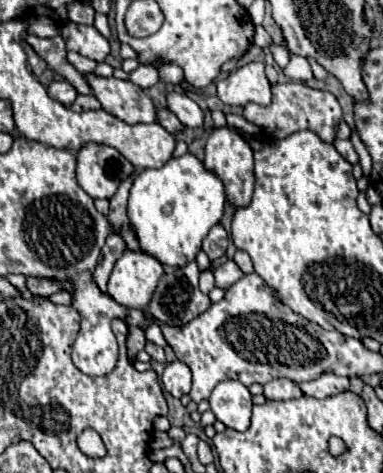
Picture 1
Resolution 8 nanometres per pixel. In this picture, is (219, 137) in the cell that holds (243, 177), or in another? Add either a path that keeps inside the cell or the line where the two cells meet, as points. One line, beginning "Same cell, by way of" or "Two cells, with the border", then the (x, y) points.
Same cell, by way of (226, 142)

